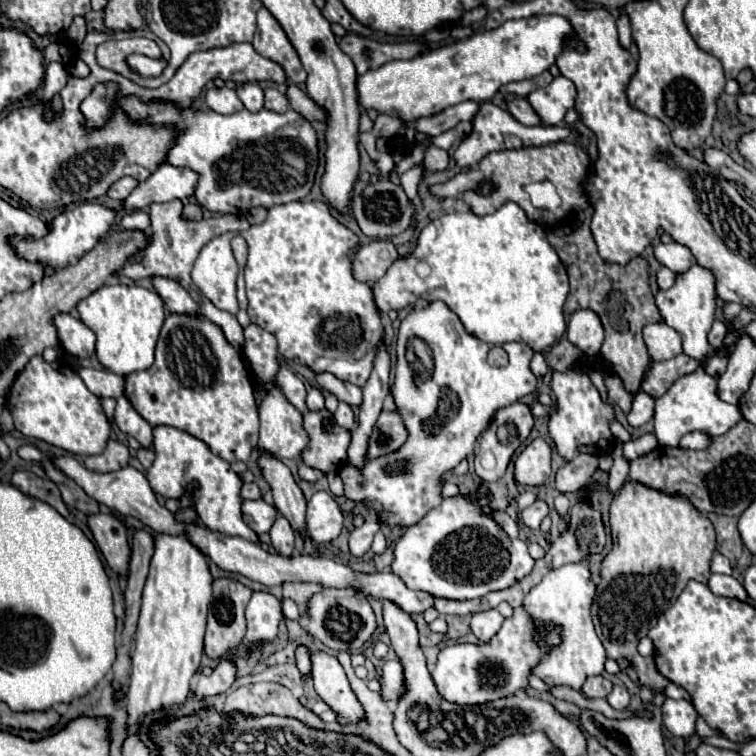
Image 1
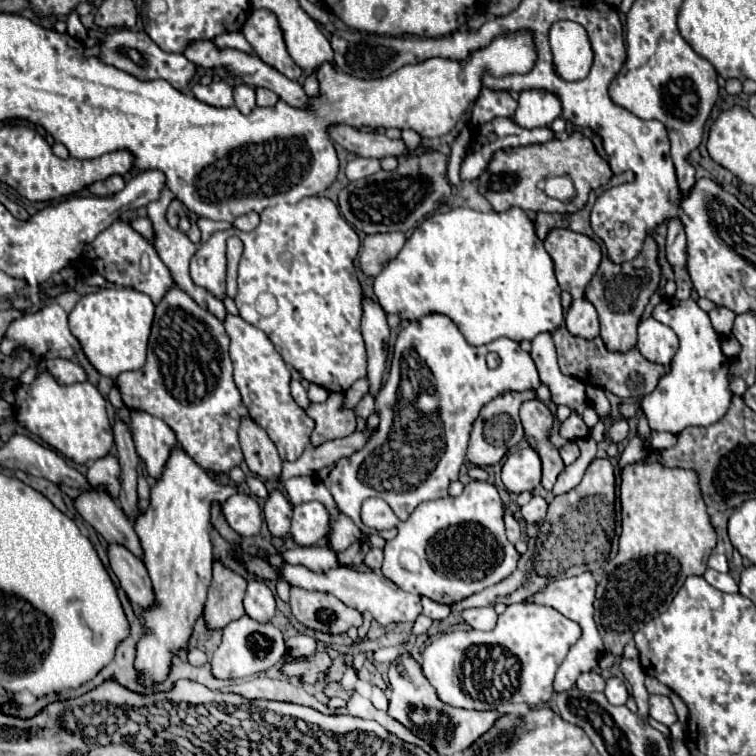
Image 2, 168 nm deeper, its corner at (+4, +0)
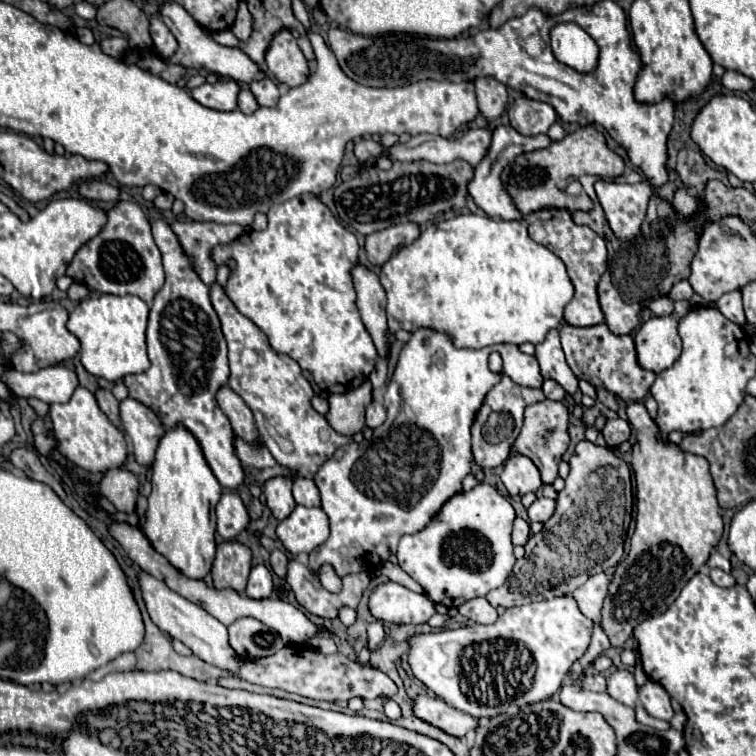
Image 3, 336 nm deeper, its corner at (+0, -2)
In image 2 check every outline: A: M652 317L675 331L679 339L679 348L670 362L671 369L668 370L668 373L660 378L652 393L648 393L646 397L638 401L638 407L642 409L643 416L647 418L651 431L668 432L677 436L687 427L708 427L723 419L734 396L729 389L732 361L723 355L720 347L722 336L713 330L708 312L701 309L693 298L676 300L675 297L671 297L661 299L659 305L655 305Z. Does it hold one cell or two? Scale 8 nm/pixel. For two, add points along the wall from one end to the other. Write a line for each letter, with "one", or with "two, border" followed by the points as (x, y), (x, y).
A: one

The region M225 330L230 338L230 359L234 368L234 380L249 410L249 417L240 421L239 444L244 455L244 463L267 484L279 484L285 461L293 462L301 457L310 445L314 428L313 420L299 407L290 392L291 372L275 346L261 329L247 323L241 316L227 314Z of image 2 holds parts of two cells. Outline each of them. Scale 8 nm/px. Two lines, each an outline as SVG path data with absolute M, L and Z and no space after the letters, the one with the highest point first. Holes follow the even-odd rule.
M227 314L224 327L230 338L229 352L234 368L235 384L241 393L244 405L249 410L249 418L267 432L283 462L299 459L305 448L310 445L314 422L291 396L290 368L277 353L267 334L247 323L241 316Z
M247 417L240 421L238 429L239 444L244 455L244 463L267 484L279 484L283 460L269 435L253 419Z

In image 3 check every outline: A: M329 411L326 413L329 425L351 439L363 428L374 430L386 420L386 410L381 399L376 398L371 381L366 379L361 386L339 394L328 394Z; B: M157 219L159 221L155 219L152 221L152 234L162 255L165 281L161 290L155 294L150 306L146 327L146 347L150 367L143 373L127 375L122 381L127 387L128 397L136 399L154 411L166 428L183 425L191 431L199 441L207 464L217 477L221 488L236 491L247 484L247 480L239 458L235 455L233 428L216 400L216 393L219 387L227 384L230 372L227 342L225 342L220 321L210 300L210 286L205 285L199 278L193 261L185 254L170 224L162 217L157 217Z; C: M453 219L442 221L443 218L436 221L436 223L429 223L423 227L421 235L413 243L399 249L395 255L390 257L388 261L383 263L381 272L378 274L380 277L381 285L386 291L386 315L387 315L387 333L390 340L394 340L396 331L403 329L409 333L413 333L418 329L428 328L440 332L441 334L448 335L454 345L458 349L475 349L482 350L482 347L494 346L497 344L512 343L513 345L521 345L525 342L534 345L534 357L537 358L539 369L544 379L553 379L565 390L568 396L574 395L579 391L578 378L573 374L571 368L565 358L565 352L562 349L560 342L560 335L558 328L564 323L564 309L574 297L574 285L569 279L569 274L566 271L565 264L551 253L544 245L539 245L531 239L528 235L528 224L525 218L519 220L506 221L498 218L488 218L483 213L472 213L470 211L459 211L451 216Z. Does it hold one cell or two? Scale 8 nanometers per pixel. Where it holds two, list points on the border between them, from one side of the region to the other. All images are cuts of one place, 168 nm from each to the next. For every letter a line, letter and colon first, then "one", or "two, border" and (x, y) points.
A: two, border (376, 398), (366, 407), (366, 425)
B: one
C: two, border (557, 328), (553, 328), (534, 346)

